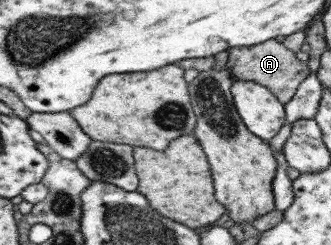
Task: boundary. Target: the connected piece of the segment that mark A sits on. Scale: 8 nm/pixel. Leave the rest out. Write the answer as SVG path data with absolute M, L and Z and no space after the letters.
M274 39L251 46L229 48L225 69L230 71L230 77L234 80L253 81L257 85L266 87L282 104L291 99L297 86L310 73L308 66L295 58L295 53Z

